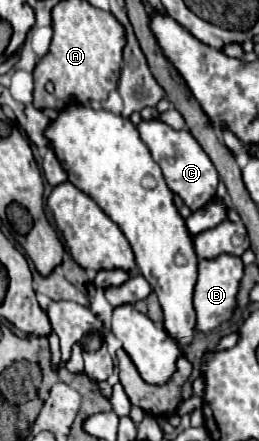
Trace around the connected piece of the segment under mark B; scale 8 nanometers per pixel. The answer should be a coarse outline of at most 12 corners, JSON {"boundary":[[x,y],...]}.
{"boundary":[[199,261],[195,331],[211,333],[237,309],[243,261]]}

